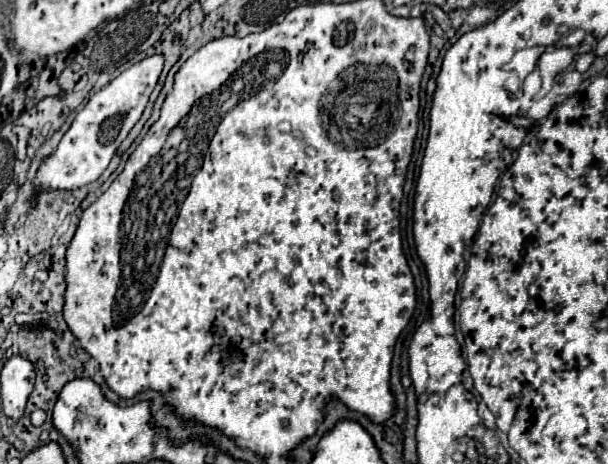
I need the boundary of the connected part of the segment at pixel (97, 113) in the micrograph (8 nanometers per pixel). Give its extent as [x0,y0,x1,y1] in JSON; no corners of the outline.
[33,56,163,196]

